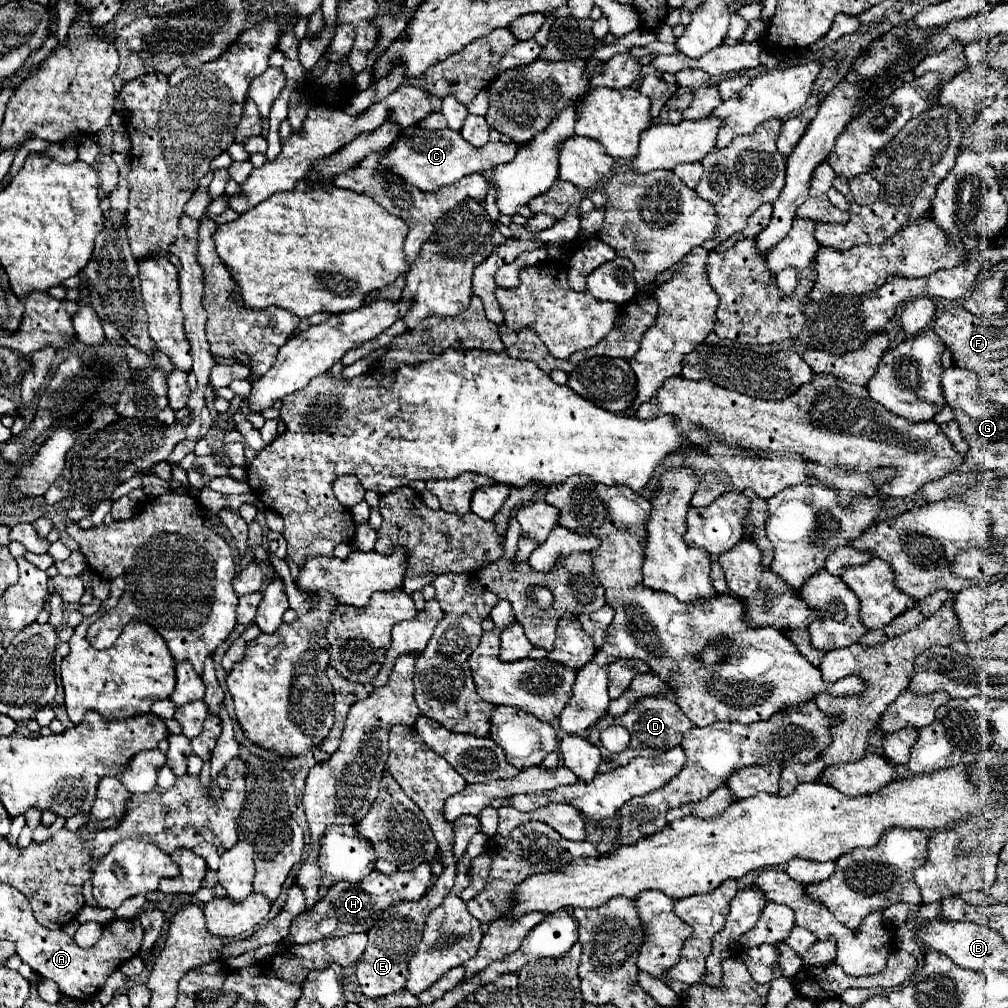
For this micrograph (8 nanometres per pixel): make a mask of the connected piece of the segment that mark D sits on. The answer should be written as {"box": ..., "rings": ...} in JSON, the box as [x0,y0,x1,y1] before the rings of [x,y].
{"box":[588,696,694,772],"rings":[[[648,696],[648,698],[640,698],[636,700],[626,714],[622,716],[610,716],[610,714],[604,714],[592,728],[590,728],[590,734],[588,734],[588,740],[596,746],[600,746],[598,742],[598,734],[602,732],[602,728],[606,726],[626,726],[632,734],[632,742],[630,742],[630,748],[626,752],[620,752],[620,754],[612,754],[608,750],[602,750],[602,764],[600,764],[600,772],[610,772],[618,766],[626,766],[630,760],[638,758],[638,756],[656,756],[656,754],[664,754],[666,750],[678,746],[682,742],[682,736],[686,730],[694,728],[694,722],[690,722],[686,718],[686,714],[680,710],[680,706],[676,702],[672,702],[670,698],[656,698],[656,696]]]}

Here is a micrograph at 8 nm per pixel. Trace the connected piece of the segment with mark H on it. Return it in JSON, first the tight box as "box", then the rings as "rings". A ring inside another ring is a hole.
{"box":[290,862,430,944],"rings":[[[430,862],[420,864],[412,872],[400,872],[400,874],[390,874],[384,876],[380,872],[372,872],[366,878],[362,878],[358,884],[348,884],[348,882],[338,882],[328,890],[328,894],[314,904],[310,912],[304,912],[292,920],[290,926],[290,938],[296,944],[308,944],[320,938],[328,936],[346,936],[352,932],[368,932],[378,918],[382,916],[384,910],[394,906],[400,900],[420,900],[426,890],[430,888]]]}

